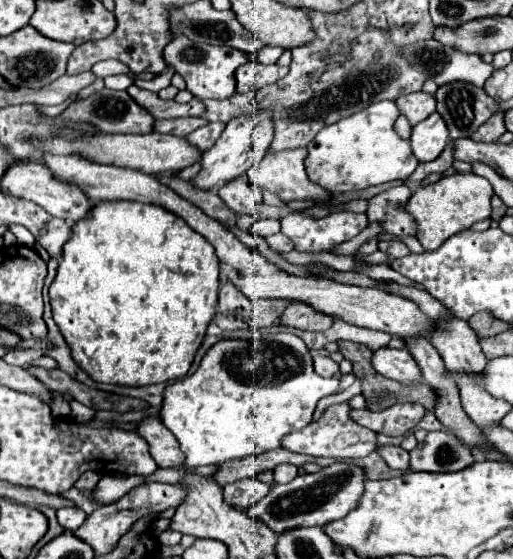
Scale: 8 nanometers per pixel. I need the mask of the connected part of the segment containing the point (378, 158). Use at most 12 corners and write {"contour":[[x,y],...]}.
{"contour":[[392,100],[322,128],[310,182],[352,192],[406,180],[418,160]]}

